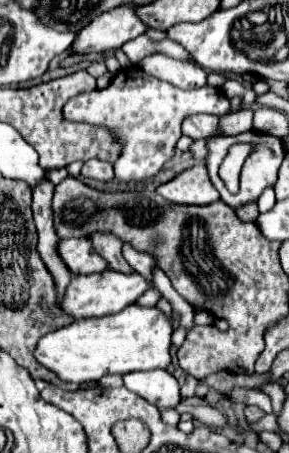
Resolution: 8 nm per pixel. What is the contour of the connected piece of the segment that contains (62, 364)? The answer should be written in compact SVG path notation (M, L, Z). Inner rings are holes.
M131 304L119 314L83 318L83 322L43 336L37 344L35 358L65 382L97 382L107 374L167 368L171 364L171 334L173 324L157 306L147 308Z

